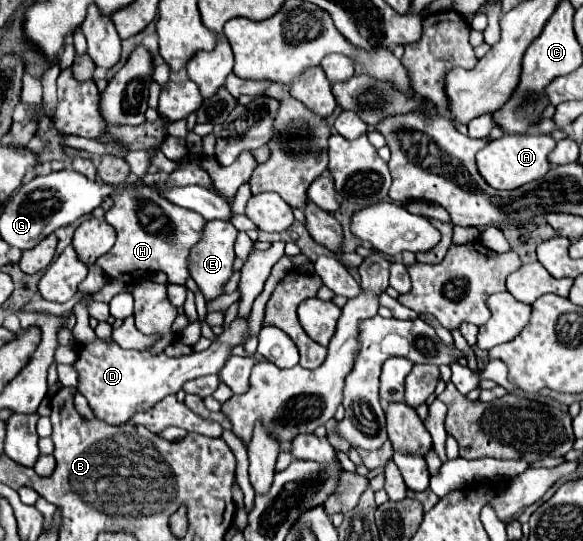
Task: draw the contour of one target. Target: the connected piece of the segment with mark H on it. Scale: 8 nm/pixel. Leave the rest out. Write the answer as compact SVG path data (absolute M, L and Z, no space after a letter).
M149 186L119 192L113 202L115 204L105 214L105 220L113 226L117 240L113 248L95 264L101 266L109 278L117 278L123 282L127 278L131 282L137 282L141 274L165 272L169 284L185 284L191 276L189 254L191 248L201 240L205 218L197 212L173 206Z

